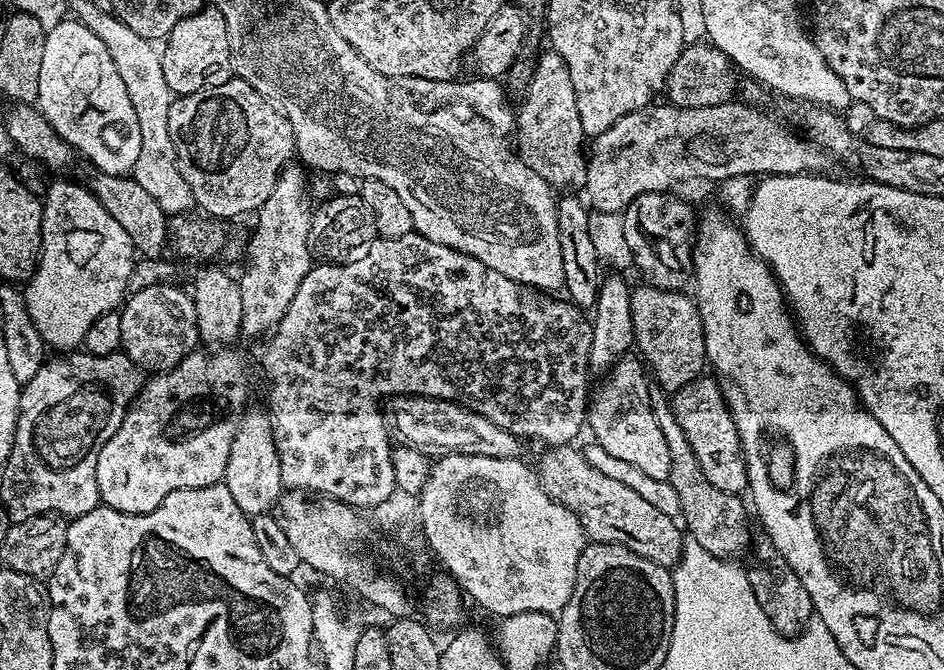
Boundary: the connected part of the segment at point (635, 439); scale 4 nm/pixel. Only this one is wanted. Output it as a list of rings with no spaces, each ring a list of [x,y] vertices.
[[[632,354],[624,356],[601,380],[604,381],[597,388],[595,385],[588,401],[586,424],[590,432],[592,428],[591,439],[600,444],[606,454],[614,454],[614,458],[622,458],[622,462],[638,466],[642,474],[667,480],[670,449],[662,435],[662,426],[658,426],[658,418],[654,418],[652,388],[645,361]]]

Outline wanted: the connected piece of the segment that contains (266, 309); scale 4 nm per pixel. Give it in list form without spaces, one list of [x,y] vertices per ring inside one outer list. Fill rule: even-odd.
[[[295,164],[285,165],[281,169],[275,182],[271,197],[259,208],[256,228],[248,244],[248,268],[246,275],[240,276],[238,283],[242,294],[242,322],[241,333],[247,338],[254,338],[265,333],[271,333],[280,320],[285,316],[302,280],[307,276],[314,264],[311,251],[312,217],[314,210],[306,198],[306,186],[303,172]]]

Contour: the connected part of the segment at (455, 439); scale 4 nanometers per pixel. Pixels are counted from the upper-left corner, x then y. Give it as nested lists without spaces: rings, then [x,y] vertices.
[[[394,396],[387,401],[386,416],[395,439],[408,448],[436,452],[435,454],[461,452],[463,456],[507,460],[517,459],[521,455],[521,437],[502,430],[502,426],[494,426],[490,418],[482,418],[482,414],[467,408],[459,400],[439,400],[429,396]]]

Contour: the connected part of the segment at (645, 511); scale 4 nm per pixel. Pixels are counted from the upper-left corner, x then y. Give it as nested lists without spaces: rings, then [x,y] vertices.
[[[557,444],[543,449],[544,453],[537,458],[534,463],[536,477],[540,479],[540,485],[546,490],[546,494],[559,504],[564,504],[580,520],[580,525],[584,528],[585,537],[589,541],[601,544],[617,544],[623,548],[628,548],[634,554],[646,558],[655,564],[661,564],[666,569],[673,569],[680,561],[680,552],[684,548],[685,537],[682,535],[682,528],[673,517],[662,514],[646,498],[642,498],[630,486],[624,482],[617,482],[614,478],[606,478],[602,470],[594,470],[590,462],[586,459],[583,451],[572,444]]]

